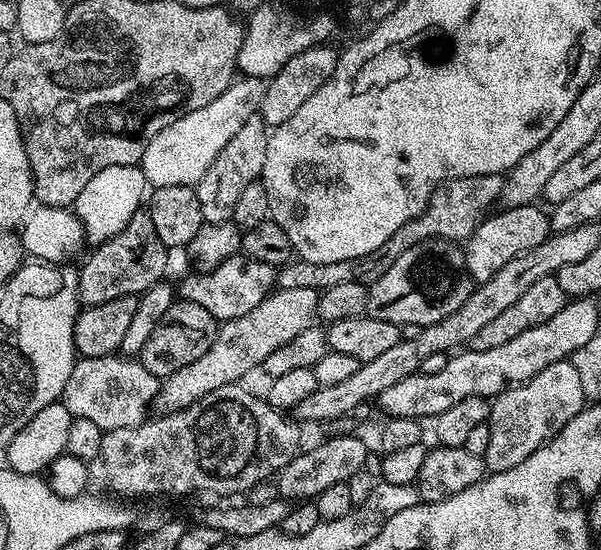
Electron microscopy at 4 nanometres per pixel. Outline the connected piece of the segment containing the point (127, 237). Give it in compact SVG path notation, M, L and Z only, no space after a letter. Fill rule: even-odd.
M133 216L131 223L109 241L99 242L88 258L83 258L84 266L79 266L80 304L101 305L119 297L143 295L152 285L157 285L168 269L170 250L156 230L155 216Z

